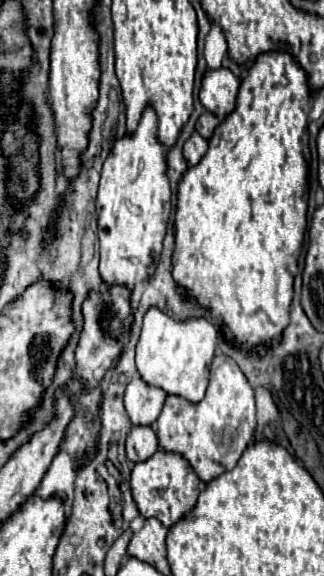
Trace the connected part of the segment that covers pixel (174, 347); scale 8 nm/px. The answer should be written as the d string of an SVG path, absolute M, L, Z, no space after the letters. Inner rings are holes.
M149 307L137 343L137 369L149 385L157 385L165 389L165 393L177 393L187 401L197 403L207 389L209 365L217 349L217 339L219 329L205 317L187 317L185 321L179 321L167 311Z

